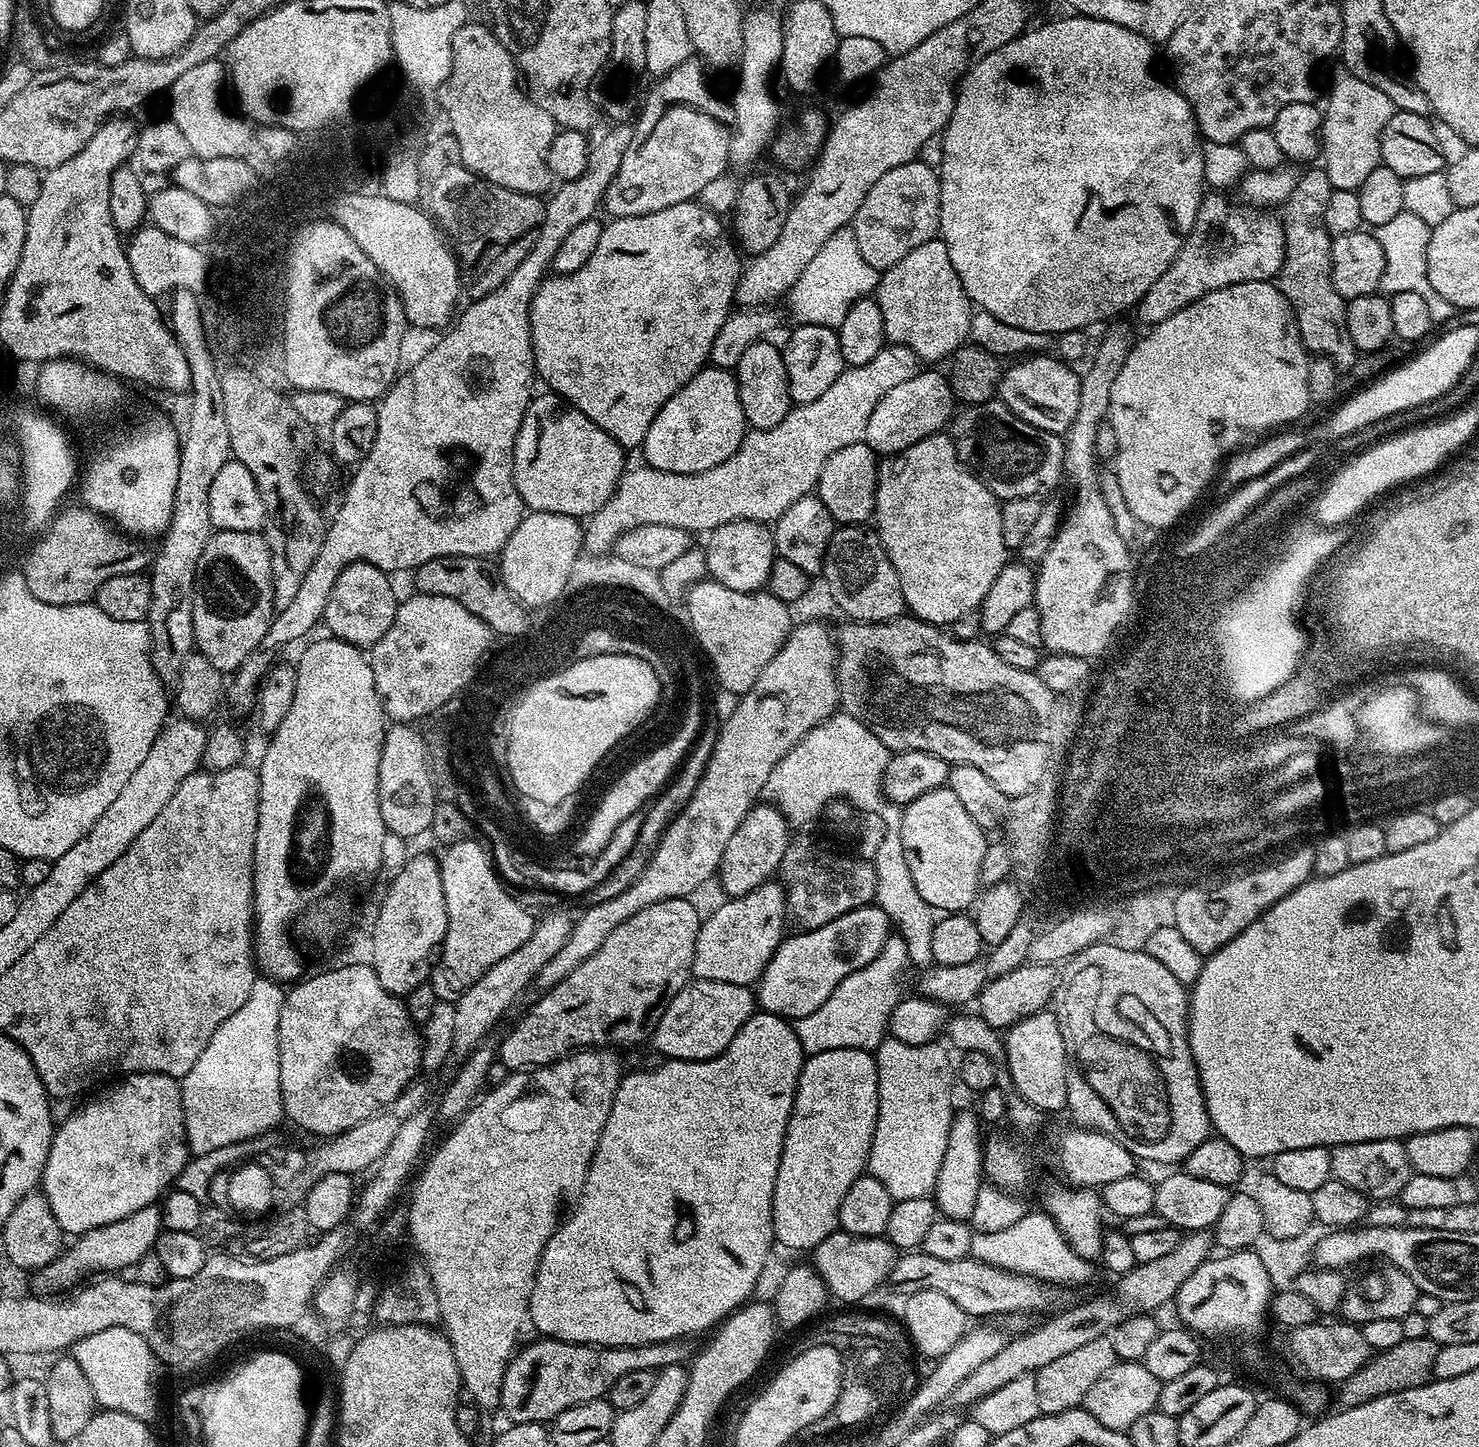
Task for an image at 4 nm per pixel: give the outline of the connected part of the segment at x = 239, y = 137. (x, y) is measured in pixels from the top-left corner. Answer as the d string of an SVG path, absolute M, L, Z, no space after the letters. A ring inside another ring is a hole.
M219 59L202 62L186 70L178 82L166 93L168 99L167 115L182 130L192 155L198 158L238 158L244 148L248 148L248 128L240 120L232 120L232 110L224 105L224 84L226 88L226 68Z

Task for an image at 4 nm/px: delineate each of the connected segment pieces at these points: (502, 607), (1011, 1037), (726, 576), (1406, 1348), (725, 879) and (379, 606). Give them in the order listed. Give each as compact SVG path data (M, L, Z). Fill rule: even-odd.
M443 556L442 558L430 558L422 566L414 570L416 576L415 591L421 596L437 596L438 598L454 598L470 614L478 617L483 624L492 624L495 629L510 635L511 632L519 632L524 627L525 615L518 610L512 600L508 599L508 593L503 592L500 586L500 578L495 567L487 559L478 562L478 556Z
M1055 1011L1035 1012L1030 1014L1030 1018L1022 1018L1022 1022L1018 1022L1003 1033L1003 1039L1010 1075L1018 1095L1026 1098L1034 1106L1038 1106L1046 1114L1060 1111L1063 1113L1068 1106L1068 1055Z
M735 520L718 526L707 537L708 544L704 548L704 557L708 563L707 573L711 579L722 586L730 586L730 590L739 592L758 592L767 585L770 578L770 566L778 559L776 543L772 537L772 528L759 520Z
M1430 1337L1410 1338L1398 1342L1398 1346L1390 1346L1390 1350L1377 1352L1373 1355L1366 1366L1350 1374L1350 1378L1343 1380L1338 1385L1340 1392L1340 1408L1353 1408L1362 1406L1362 1402L1370 1402L1379 1396L1385 1396L1391 1392L1401 1392L1402 1390L1414 1390L1418 1386L1427 1384L1432 1379L1434 1368L1434 1357L1438 1354L1440 1345L1434 1343Z
M768 802L757 803L748 816L742 818L742 826L734 830L730 842L726 842L726 850L722 850L718 881L724 887L725 897L750 894L750 890L769 883L777 875L790 843L788 831L788 819L780 813L779 808Z
M365 560L346 566L346 570L338 574L338 582L334 582L334 590L330 590L330 602L326 602L323 627L328 627L332 631L329 633L337 640L345 640L361 650L371 649L378 638L390 630L390 622L394 622L398 595L388 580L391 580L389 573Z

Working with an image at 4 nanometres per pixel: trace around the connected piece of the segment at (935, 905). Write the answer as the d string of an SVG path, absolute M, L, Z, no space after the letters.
M947 786L922 794L922 798L903 805L902 809L902 846L906 863L910 868L910 875L914 880L914 885L918 888L918 894L932 909L944 914L960 914L971 909L978 899L978 889L982 884L980 871L984 855L990 845L989 838L984 837L987 836L985 829L980 828L978 822L970 818L970 814L966 814L954 790L950 790Z

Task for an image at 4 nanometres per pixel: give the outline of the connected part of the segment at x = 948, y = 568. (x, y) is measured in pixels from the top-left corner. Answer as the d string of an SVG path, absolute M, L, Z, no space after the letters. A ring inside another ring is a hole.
M937 434L927 436L922 438L922 442L914 442L914 446L910 446L901 452L895 452L893 456L885 456L879 461L876 474L874 531L879 536L890 562L898 574L898 582L902 582L905 609L915 616L917 620L925 620L926 623L937 626L950 626L954 622L954 618L962 618L962 614L975 612L979 609L980 603L986 598L986 590L990 590L990 586L994 586L994 578L998 578L998 574L1004 569L1006 563L1000 506L1001 501L993 496L991 490L988 489L988 485L980 479L979 475L971 467L966 466L957 449L955 439L951 435Z

